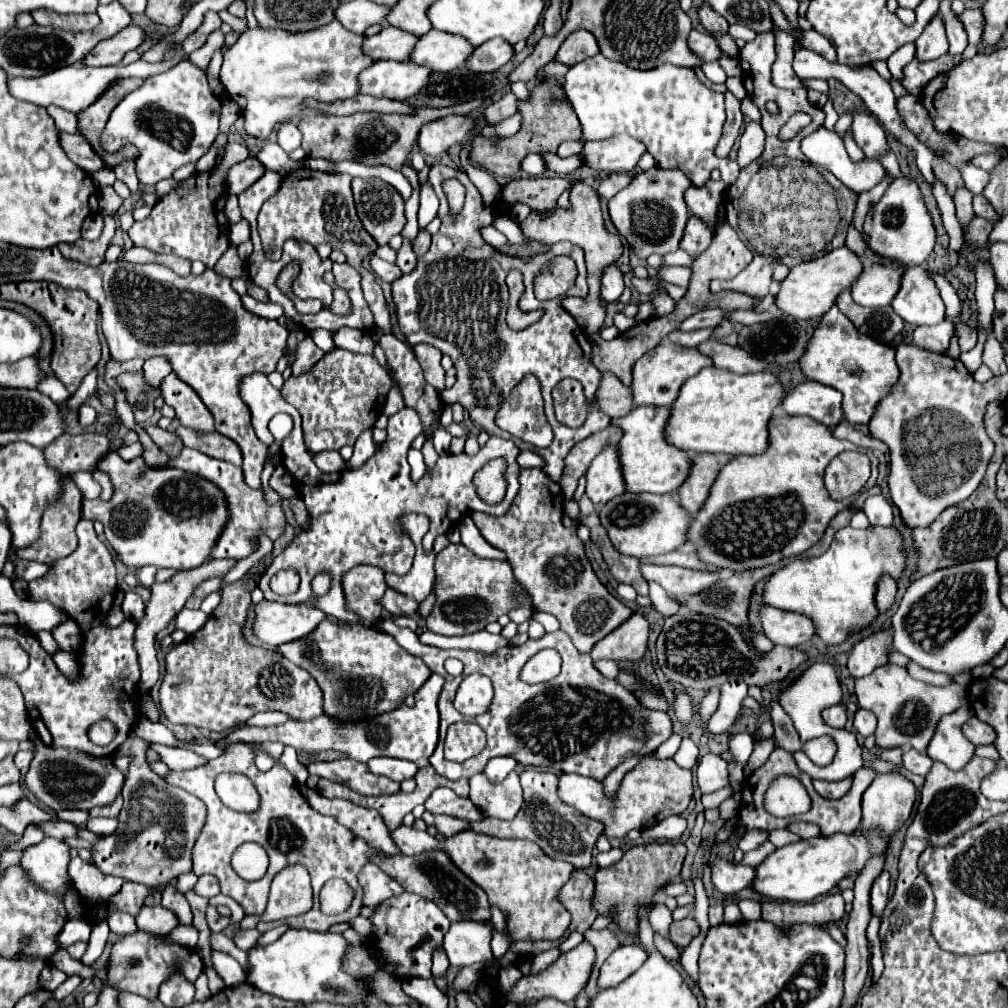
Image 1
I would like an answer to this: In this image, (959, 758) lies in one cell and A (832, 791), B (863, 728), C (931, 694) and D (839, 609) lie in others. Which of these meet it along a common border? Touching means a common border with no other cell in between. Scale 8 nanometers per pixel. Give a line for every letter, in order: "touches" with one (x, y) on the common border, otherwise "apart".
A: apart
B: apart
C: touches (938, 722)
D: apart

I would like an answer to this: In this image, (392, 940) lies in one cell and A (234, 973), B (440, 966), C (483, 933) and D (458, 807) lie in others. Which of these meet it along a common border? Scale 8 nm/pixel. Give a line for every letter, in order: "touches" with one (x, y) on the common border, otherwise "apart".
A: apart
B: touches (432, 962)
C: touches (444, 935)
D: apart

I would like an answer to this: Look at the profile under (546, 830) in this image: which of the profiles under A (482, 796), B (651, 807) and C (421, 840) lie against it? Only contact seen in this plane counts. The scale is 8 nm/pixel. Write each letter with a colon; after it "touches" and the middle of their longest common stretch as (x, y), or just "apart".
A: touches (522, 797)
B: touches (576, 809)
C: touches (535, 844)

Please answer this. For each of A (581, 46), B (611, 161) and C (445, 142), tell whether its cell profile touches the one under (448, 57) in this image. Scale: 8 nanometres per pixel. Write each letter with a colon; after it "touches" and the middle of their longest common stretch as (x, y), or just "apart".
A: apart
B: apart
C: apart

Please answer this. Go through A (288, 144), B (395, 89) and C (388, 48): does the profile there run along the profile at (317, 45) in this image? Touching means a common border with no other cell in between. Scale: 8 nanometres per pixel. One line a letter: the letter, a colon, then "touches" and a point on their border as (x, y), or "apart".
A: touches (284, 122)
B: touches (358, 74)
C: touches (363, 50)

